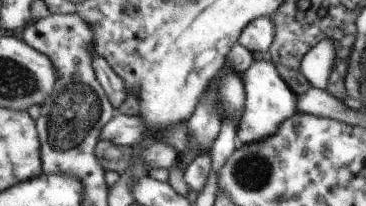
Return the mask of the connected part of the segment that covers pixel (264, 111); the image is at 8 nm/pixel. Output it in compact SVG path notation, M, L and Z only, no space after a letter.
M270 58L265 60L254 60L253 64L243 73L243 79L247 85L247 105L241 122L237 124L236 135L243 146L257 144L269 136L273 136L279 126L291 116L298 113L298 95L279 76L277 68L273 66Z

